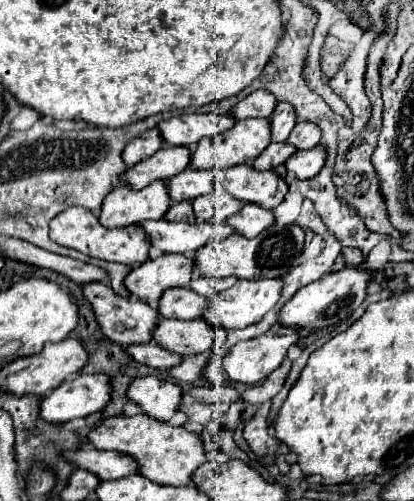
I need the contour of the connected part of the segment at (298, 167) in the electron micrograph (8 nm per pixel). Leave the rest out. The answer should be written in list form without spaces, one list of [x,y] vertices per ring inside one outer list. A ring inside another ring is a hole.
[[[316,146],[314,150],[298,150],[292,154],[290,160],[286,160],[286,170],[292,172],[298,180],[308,180],[314,174],[318,174],[318,170],[322,170],[324,166],[324,158],[326,152],[322,150],[322,146]]]

